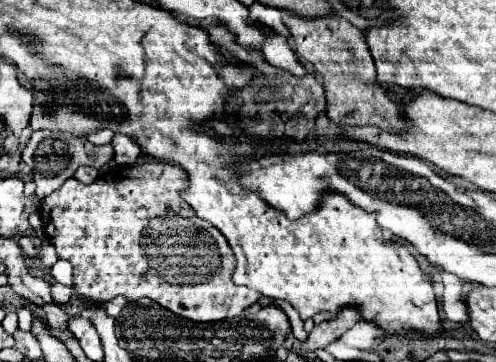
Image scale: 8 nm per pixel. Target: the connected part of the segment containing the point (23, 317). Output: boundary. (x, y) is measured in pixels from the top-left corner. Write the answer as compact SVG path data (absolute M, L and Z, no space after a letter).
M25 307L16 310L18 316L18 327L25 332L31 331L32 312Z

